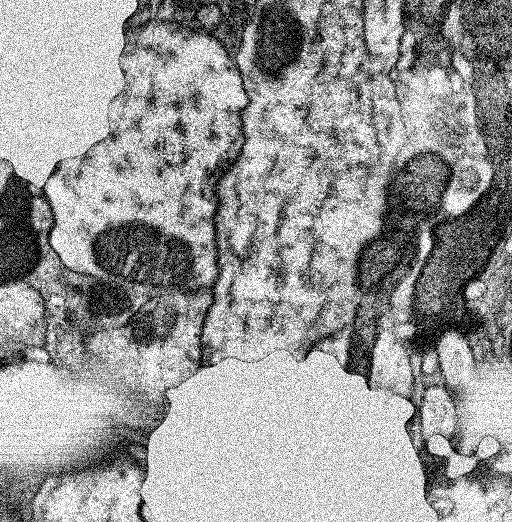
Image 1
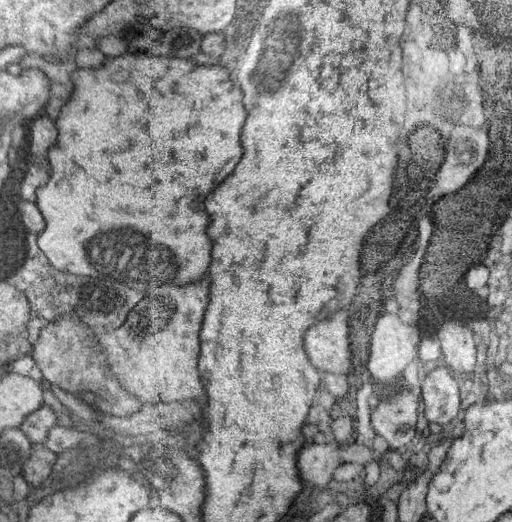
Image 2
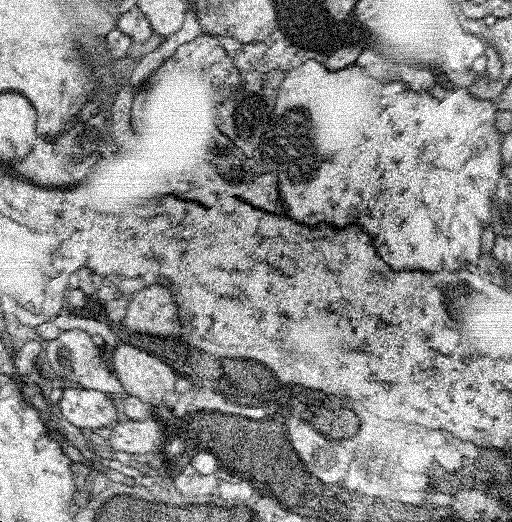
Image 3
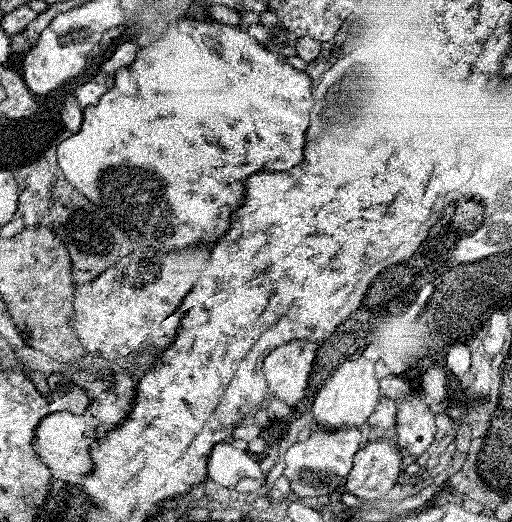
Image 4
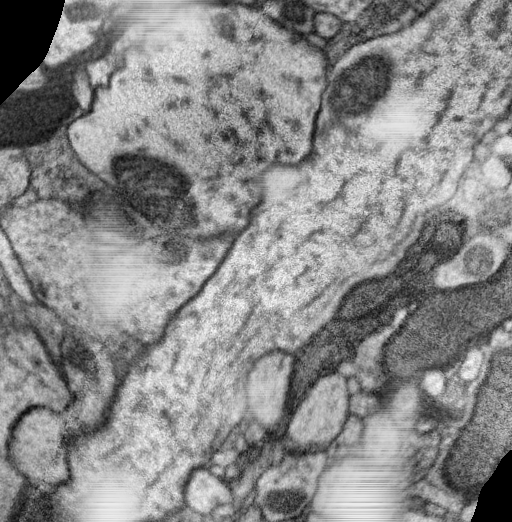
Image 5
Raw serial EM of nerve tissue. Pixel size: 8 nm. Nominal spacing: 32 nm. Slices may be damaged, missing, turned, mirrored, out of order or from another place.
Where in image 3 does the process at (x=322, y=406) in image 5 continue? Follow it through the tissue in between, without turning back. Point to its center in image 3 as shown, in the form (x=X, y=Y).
(x=145, y=377)

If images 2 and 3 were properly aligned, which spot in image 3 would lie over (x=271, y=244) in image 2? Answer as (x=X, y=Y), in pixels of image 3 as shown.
(x=298, y=284)

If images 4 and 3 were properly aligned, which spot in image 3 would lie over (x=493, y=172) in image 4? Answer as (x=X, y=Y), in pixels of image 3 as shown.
(x=393, y=440)

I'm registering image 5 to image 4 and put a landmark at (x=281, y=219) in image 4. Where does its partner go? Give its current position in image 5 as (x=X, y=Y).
(x=290, y=216)

